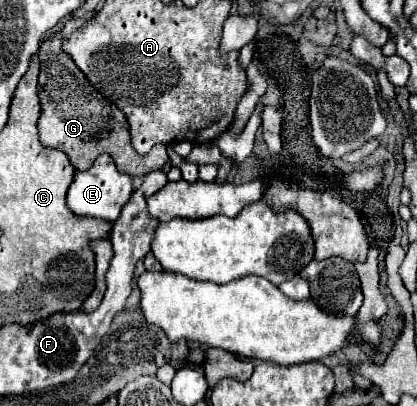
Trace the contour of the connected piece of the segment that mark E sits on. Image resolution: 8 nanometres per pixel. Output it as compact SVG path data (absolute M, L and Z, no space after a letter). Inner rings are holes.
M99 155L91 169L75 173L75 179L67 191L67 207L77 217L95 217L113 223L121 215L121 209L129 201L131 193L133 193L131 177L119 173L115 163L111 163L109 155Z

